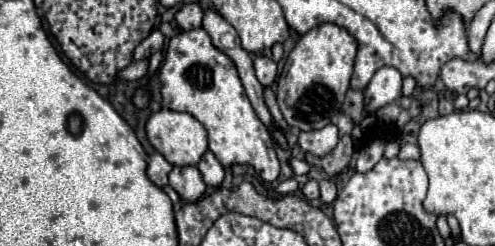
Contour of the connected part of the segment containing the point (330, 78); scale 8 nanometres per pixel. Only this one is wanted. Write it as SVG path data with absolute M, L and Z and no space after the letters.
M327 22L301 36L277 80L277 102L289 126L297 130L319 130L331 122L349 90L355 54L357 40L343 26Z

